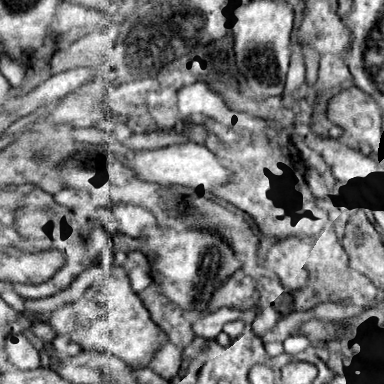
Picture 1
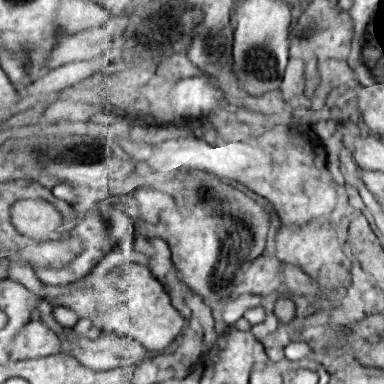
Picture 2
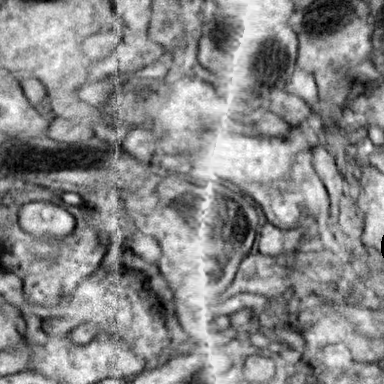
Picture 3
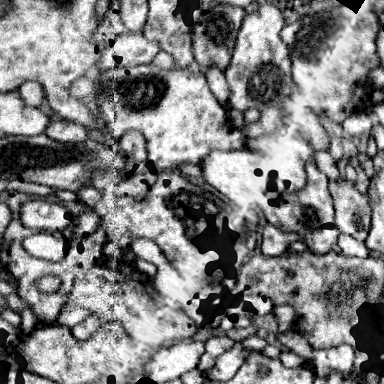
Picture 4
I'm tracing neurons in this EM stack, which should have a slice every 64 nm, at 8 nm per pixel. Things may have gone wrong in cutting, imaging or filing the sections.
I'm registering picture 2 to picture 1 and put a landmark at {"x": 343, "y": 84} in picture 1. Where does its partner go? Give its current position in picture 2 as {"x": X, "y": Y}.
{"x": 341, "y": 78}

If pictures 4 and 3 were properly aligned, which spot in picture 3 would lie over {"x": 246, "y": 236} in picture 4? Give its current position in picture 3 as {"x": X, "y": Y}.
{"x": 245, "y": 235}

